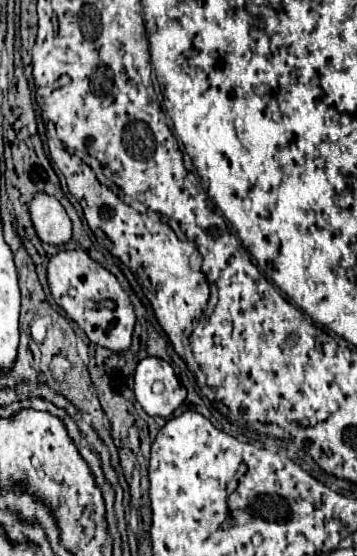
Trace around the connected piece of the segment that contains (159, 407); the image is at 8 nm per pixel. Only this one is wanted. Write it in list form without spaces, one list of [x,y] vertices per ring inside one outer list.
[[[145,357],[135,369],[135,399],[147,415],[171,417],[185,401],[187,391],[181,387],[173,367],[157,357]]]

